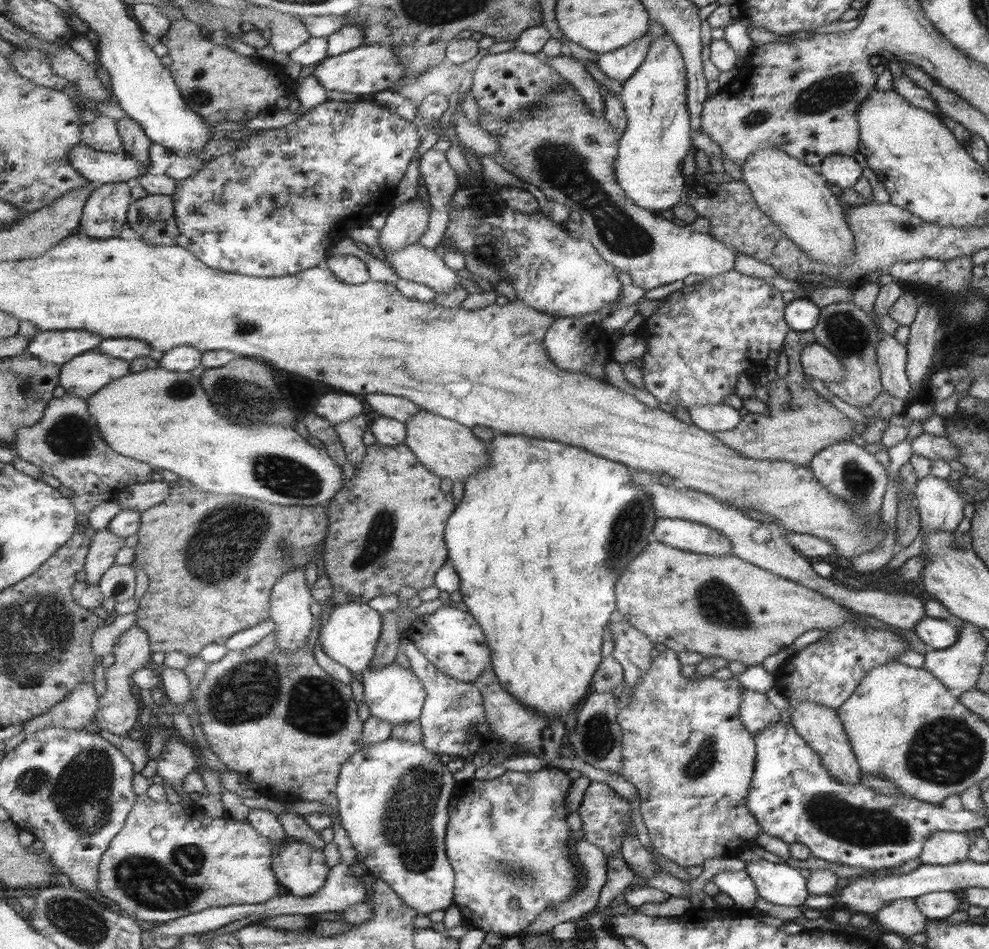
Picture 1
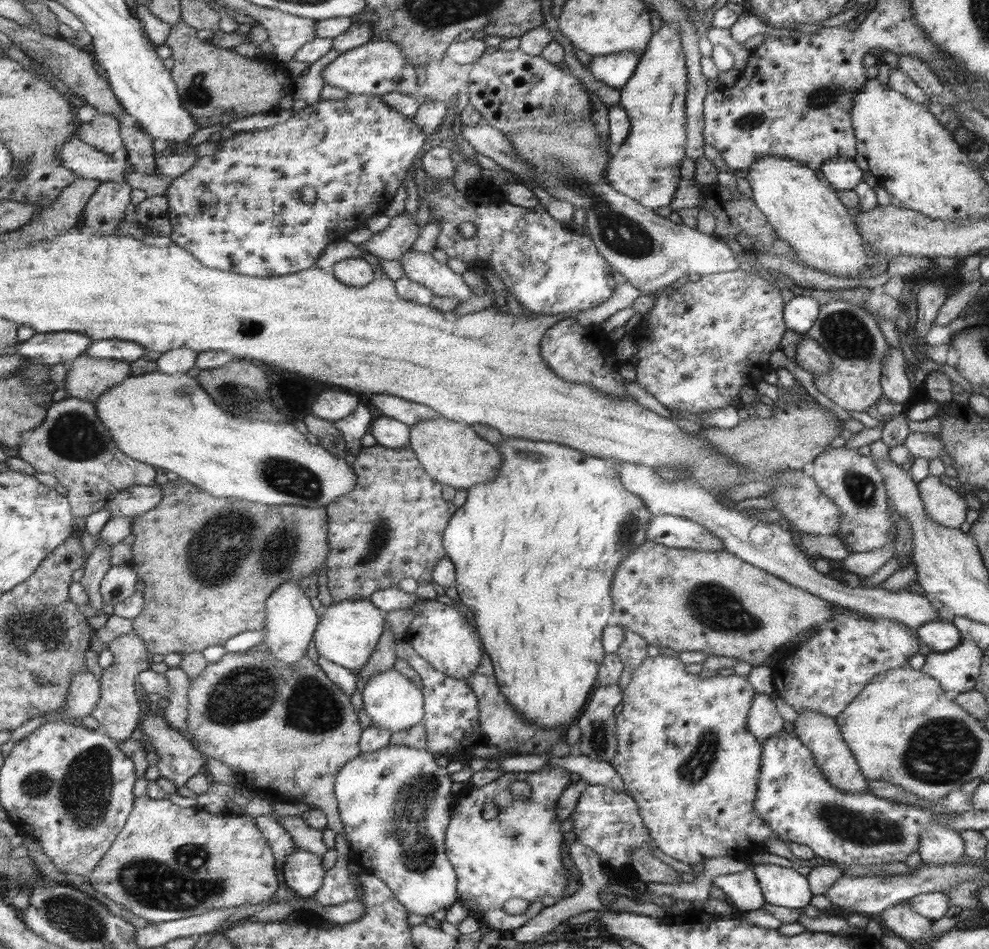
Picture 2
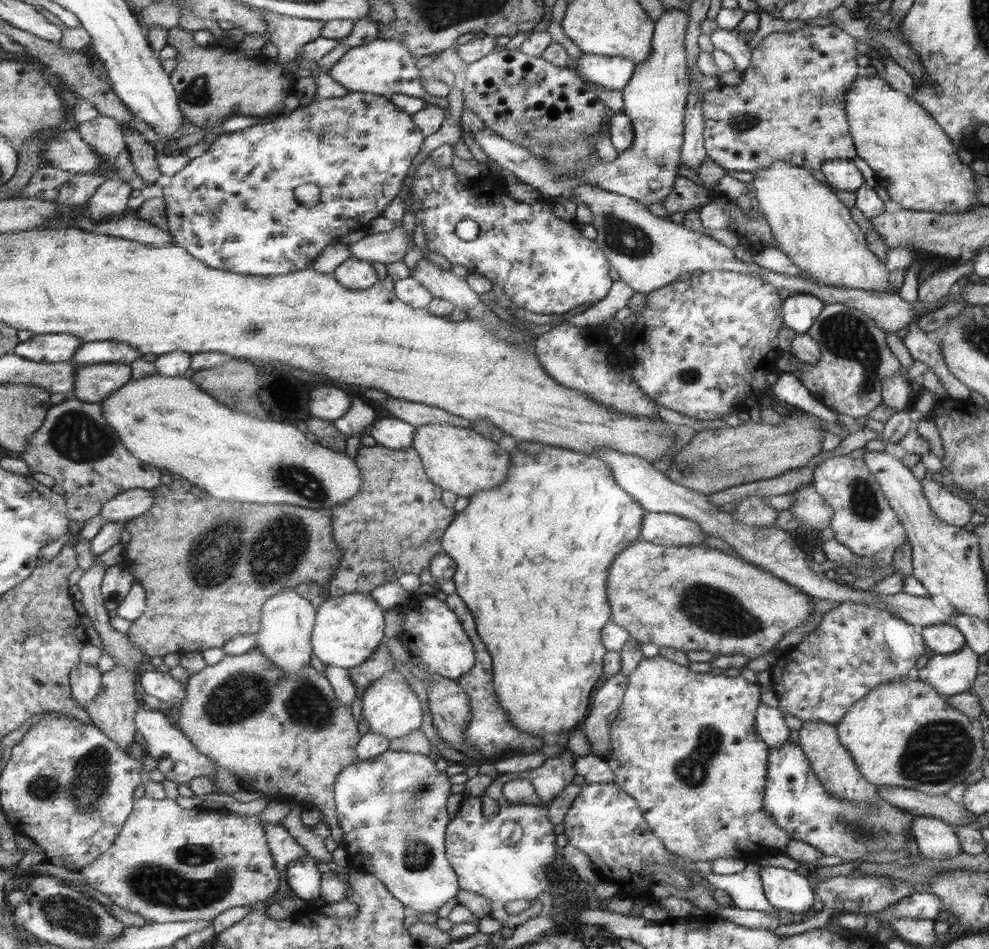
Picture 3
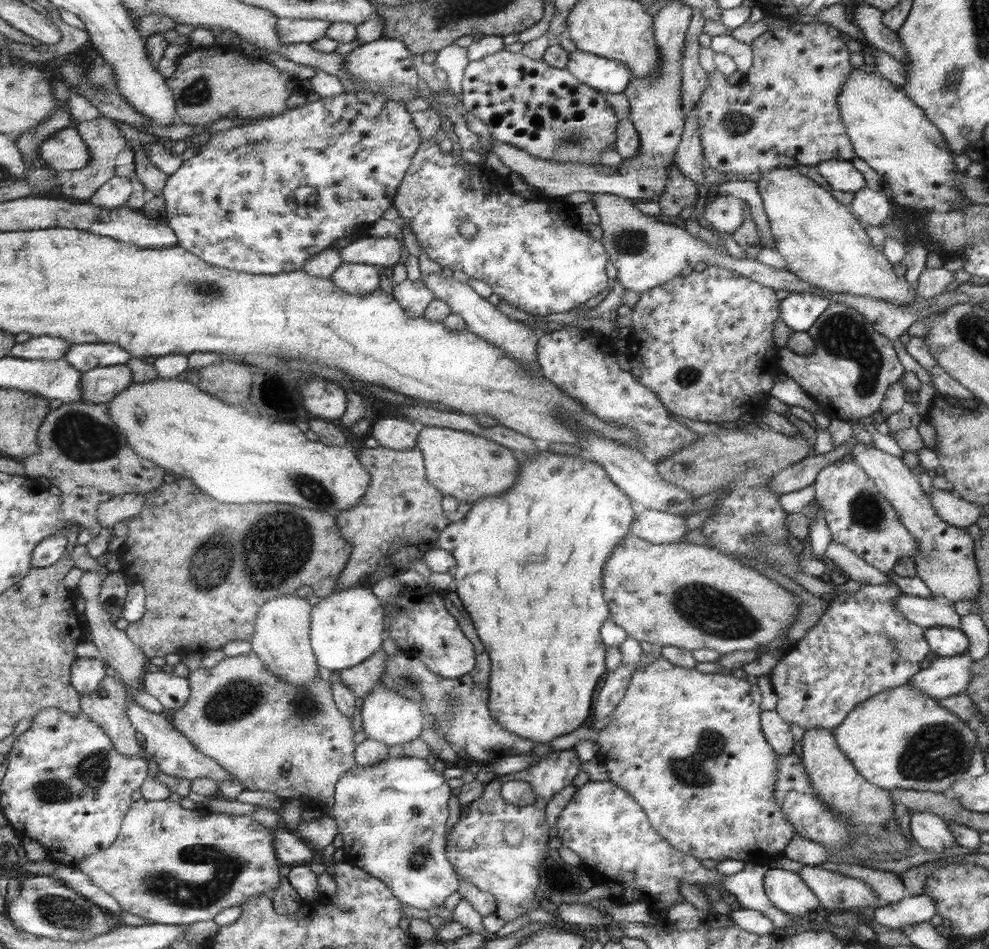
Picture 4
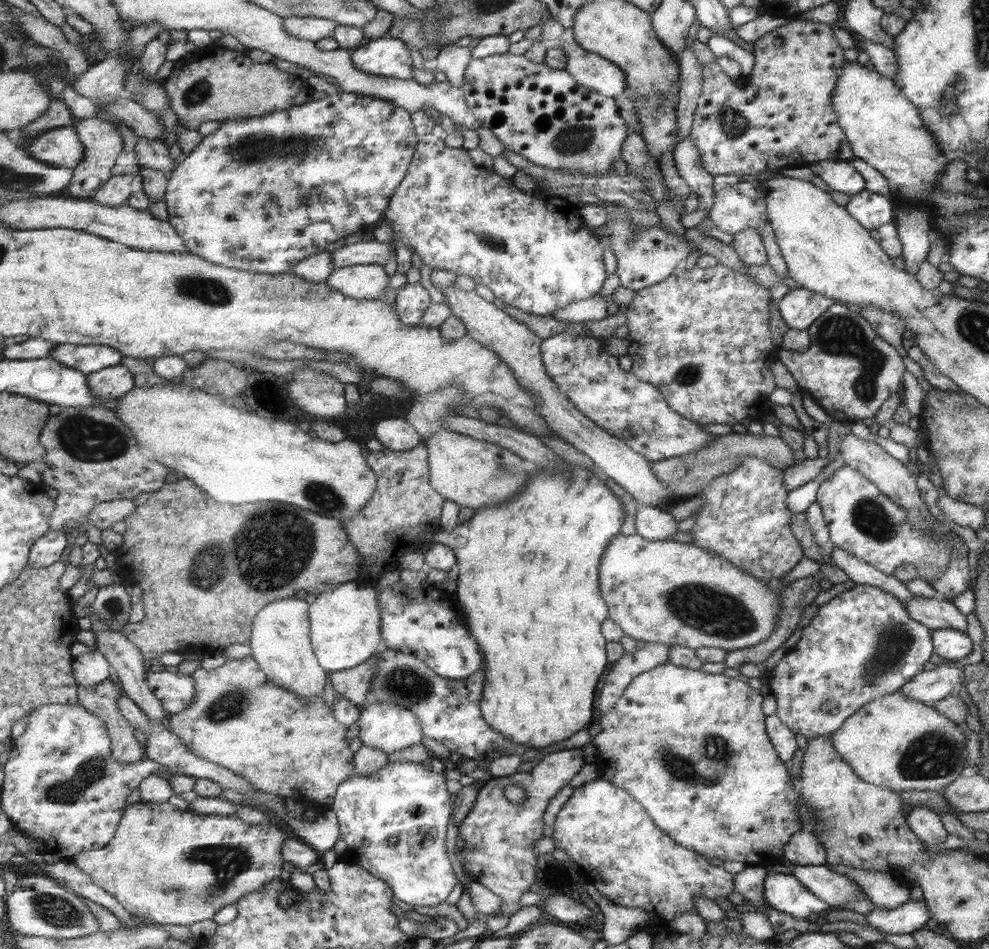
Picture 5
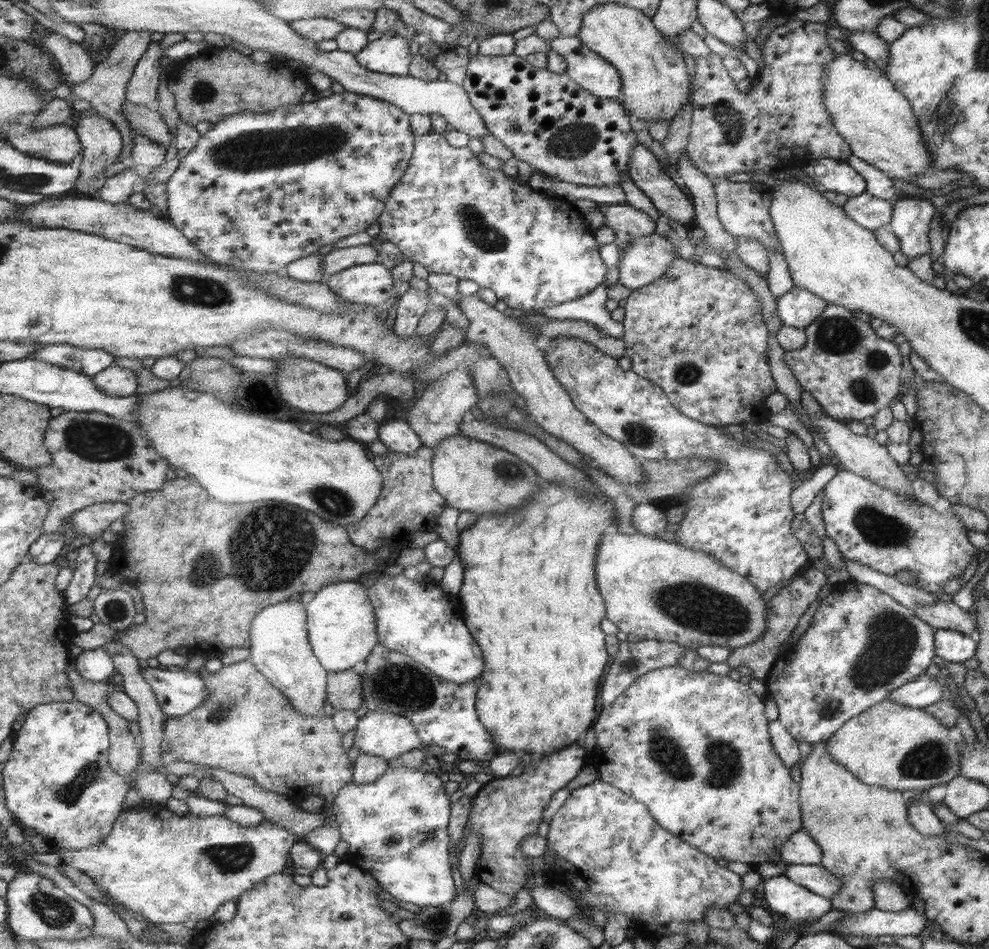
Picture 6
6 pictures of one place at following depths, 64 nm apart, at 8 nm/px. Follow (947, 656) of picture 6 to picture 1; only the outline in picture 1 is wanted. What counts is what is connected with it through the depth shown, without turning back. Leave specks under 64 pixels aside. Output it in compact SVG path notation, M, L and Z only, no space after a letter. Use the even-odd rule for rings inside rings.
M923 618L913 626L913 634L921 638L927 650L947 650L959 638L959 630L947 624L947 620L937 618Z

